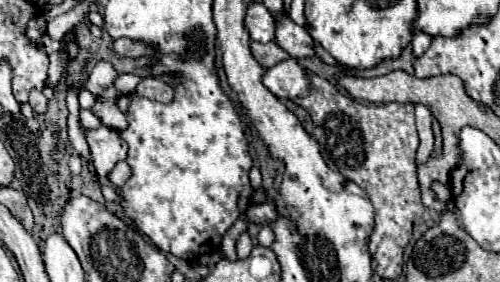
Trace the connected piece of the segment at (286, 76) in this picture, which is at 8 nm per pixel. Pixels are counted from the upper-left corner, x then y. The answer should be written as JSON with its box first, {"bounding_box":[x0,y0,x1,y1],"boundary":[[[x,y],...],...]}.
{"bounding_box":[261,58,309,98],"boundary":[[[295,58],[267,68],[261,80],[267,90],[271,90],[277,98],[295,98],[305,96],[309,92],[307,72],[297,64]]]}

